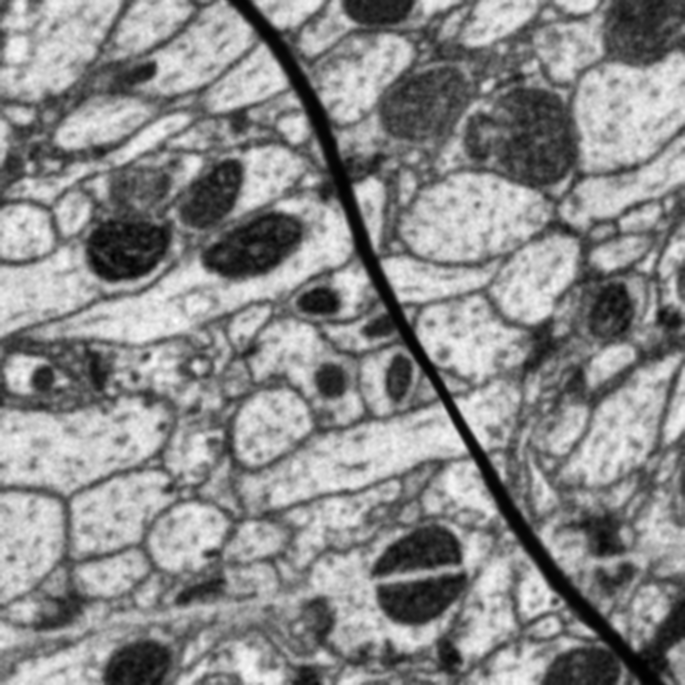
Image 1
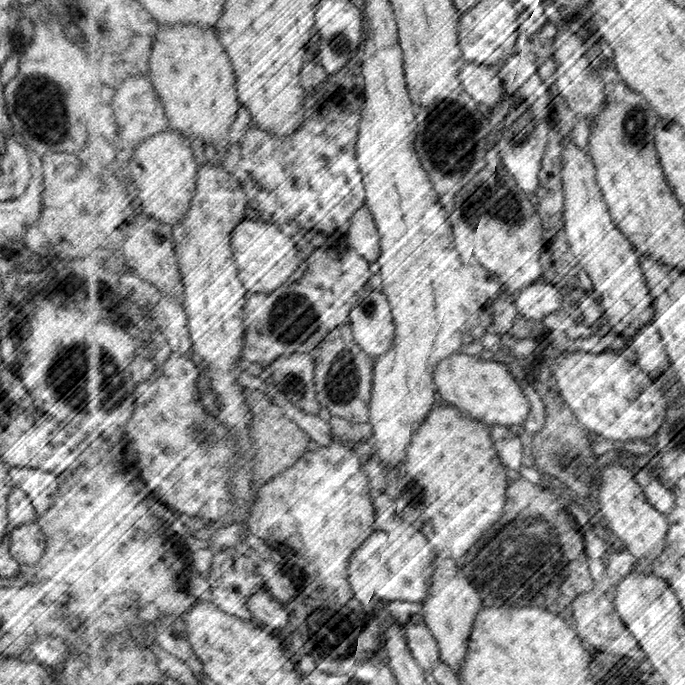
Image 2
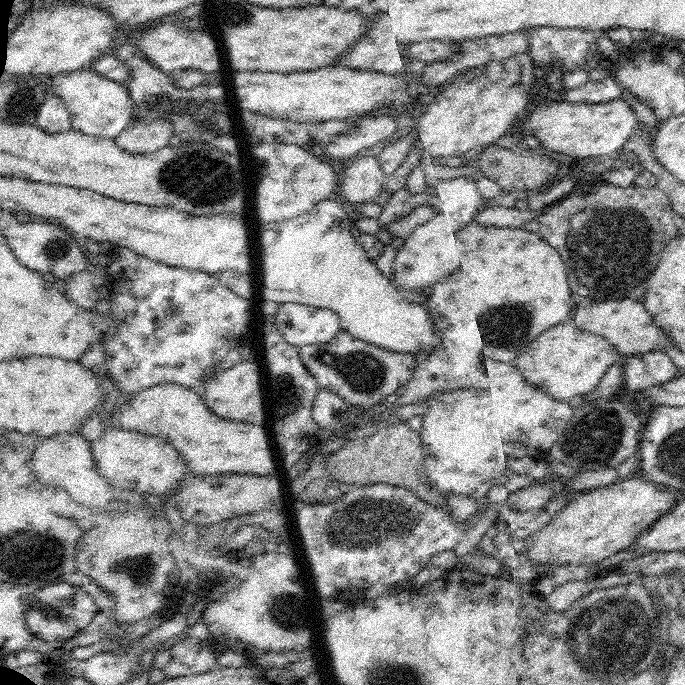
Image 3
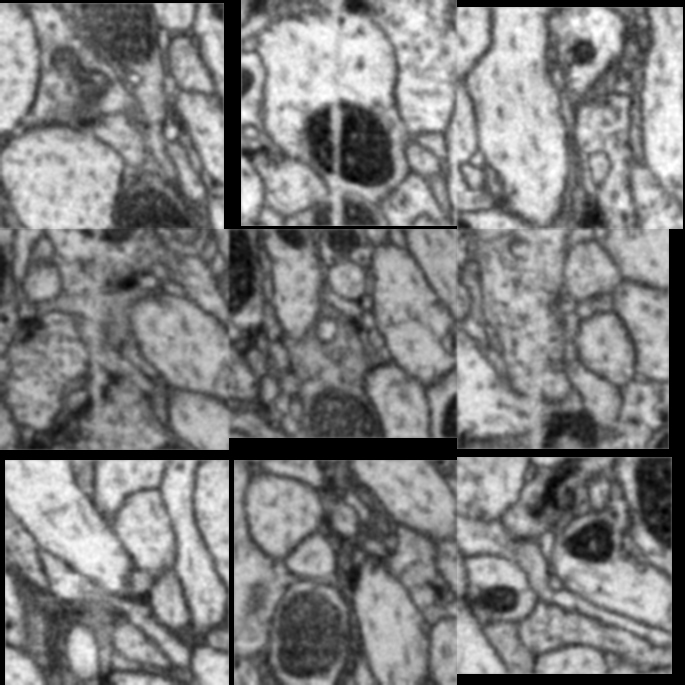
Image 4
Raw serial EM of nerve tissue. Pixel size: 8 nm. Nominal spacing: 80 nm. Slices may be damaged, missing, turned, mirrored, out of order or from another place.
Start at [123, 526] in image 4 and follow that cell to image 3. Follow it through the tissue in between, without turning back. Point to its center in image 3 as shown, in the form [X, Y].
[566, 361]

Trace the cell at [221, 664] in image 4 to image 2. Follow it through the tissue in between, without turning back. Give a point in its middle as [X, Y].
[426, 649]

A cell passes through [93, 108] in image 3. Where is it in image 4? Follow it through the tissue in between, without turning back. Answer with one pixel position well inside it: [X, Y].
[282, 512]

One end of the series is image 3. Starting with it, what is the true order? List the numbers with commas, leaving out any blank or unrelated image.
3, 2, 1, 4

